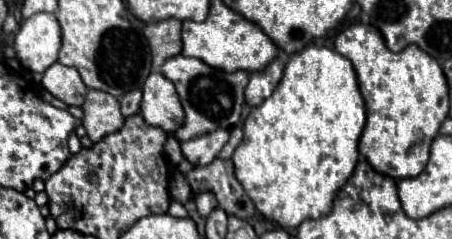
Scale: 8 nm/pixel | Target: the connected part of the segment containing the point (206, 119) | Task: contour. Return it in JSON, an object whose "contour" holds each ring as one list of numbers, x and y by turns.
{"contour":[[174,56,164,62,160,72,174,82,176,92,180,96,182,108,184,108,184,124,176,130,174,138,178,142,186,142,188,138,198,138,200,134,210,134,212,130,230,130,240,122,242,116,242,104,244,104,244,88,248,84,246,72,232,72,226,74,222,70,216,70,208,64,204,64,198,58,188,56]]}

